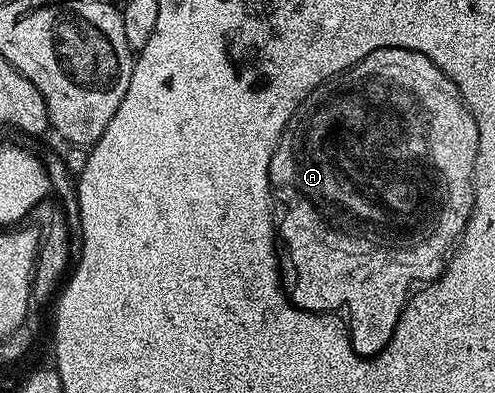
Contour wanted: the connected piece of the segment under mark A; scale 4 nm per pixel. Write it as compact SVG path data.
M386 47L386 48L385 48L385 49L377 49L377 50L376 50L376 51L374 51L374 52L373 52L373 53L369 53L369 54L368 54L368 55L367 55L367 56L365 56L365 58L364 58L364 59L363 59L363 60L362 60L362 61L361 61L361 62L359 62L359 63L358 63L358 65L357 65L357 66L355 66L355 67L351 67L351 68L349 68L349 69L348 69L348 71L342 71L342 73L340 73L340 74L339 74L339 75L335 75L335 76L334 76L334 77L332 77L332 78L331 78L331 79L327 79L327 80L325 80L325 82L324 82L324 83L323 83L323 84L321 84L321 86L320 86L320 87L318 87L318 88L317 88L317 89L313 89L313 93L309 93L309 97L305 97L305 101L301 101L301 105L300 105L300 106L299 106L299 107L298 107L298 109L296 109L296 110L295 110L295 112L294 112L294 113L293 113L293 114L292 114L292 115L291 115L291 116L290 116L290 117L289 117L289 121L288 121L288 122L287 122L287 124L286 124L286 125L285 125L285 129L284 129L284 130L283 130L283 132L282 132L282 133L281 133L281 137L280 137L280 138L279 138L279 144L278 144L278 145L277 145L277 149L276 149L276 150L275 150L275 152L274 152L274 153L273 153L273 157L272 157L272 158L271 158L271 189L272 189L272 192L273 192L273 195L274 195L274 198L275 198L275 199L276 199L276 200L277 200L277 203L278 203L278 206L279 206L279 203L280 203L280 205L281 205L281 206L283 206L283 215L282 215L282 211L281 211L281 218L280 218L280 219L279 219L279 220L278 220L278 223L277 223L277 231L278 231L278 234L279 234L279 235L280 235L280 236L281 236L281 243L282 243L282 246L283 246L283 243L284 243L284 245L285 245L285 246L287 246L287 255L288 255L288 257L289 257L289 258L291 258L291 267L292 267L292 269L293 269L293 270L295 270L295 284L293 284L293 285L292 285L292 287L291 287L291 284L290 284L290 287L289 287L289 298L290 298L290 300L291 300L291 302L292 302L292 303L294 303L294 304L295 304L295 306L297 306L297 307L300 307L300 309L302 309L302 311L315 311L315 312L316 312L316 313L317 313L317 314L319 314L319 315L325 315L325 316L332 316L332 317L338 317L338 318L339 318L339 319L340 319L340 320L342 320L342 322L343 322L343 323L344 323L344 324L345 324L345 326L346 326L346 328L347 328L347 330L348 330L348 332L349 332L349 341L350 341L350 342L351 342L351 344L352 344L352 345L353 345L353 349L354 349L354 350L355 350L355 354L356 354L356 356L359 356L359 357L375 357L375 356L378 356L378 354L379 354L379 352L381 352L381 351L385 351L385 350L386 350L386 349L387 349L387 343L388 343L388 341L389 341L389 340L390 340L390 339L392 339L392 338L393 338L393 337L394 337L394 335L393 335L393 329L394 329L394 328L395 328L395 326L396 326L396 325L397 325L397 321L398 321L398 320L399 320L399 318L400 318L400 317L401 317L401 313L402 313L402 312L403 312L403 306L405 306L405 304L406 304L406 303L408 303L408 302L409 302L409 292L410 292L410 291L411 291L411 290L412 290L412 288L414 288L414 287L415 287L415 286L416 286L416 285L427 285L427 284L430 284L430 283L431 283L431 282L432 282L432 281L434 281L434 280L436 280L436 279L438 279L438 278L439 278L439 274L441 274L441 273L442 273L442 272L443 272L443 268L444 268L444 267L446 267L446 265L447 265L447 261L448 261L448 258L449 258L449 256L450 256L450 255L451 255L451 254L452 254L452 251L453 251L453 248L454 248L454 247L455 247L455 246L456 246L456 244L458 244L458 242L459 242L459 240L460 240L460 238L461 238L461 236L462 236L462 233L463 233L463 230L464 230L464 229L466 229L466 228L467 228L467 222L468 222L468 221L469 221L469 217L470 217L470 216L471 216L471 210L472 210L472 209L473 209L473 201L474 201L474 200L475 200L475 162L476 162L476 161L477 161L477 149L478 149L478 148L479 148L479 134L478 134L478 133L477 133L477 121L476 121L476 120L475 120L475 118L474 118L474 117L472 117L472 116L471 116L471 110L470 110L470 109L469 109L469 108L468 108L468 107L467 107L467 106L466 106L466 105L465 105L465 101L464 101L464 100L463 100L463 98L462 98L462 97L461 97L461 93L460 93L460 92L459 92L459 90L458 90L458 89L457 89L457 85L456 85L456 84L455 84L455 82L453 82L453 80L452 80L452 79L450 79L450 77L448 77L448 75L447 75L447 74L445 74L445 72L443 72L443 71L442 71L442 70L441 70L441 69L437 69L437 65L433 65L433 61L429 61L429 57L425 57L425 56L424 56L424 55L422 55L422 54L421 54L421 53L417 53L417 52L416 52L416 51L410 51L410 50L409 50L409 49L397 49L397 48L396 48L396 47Z

